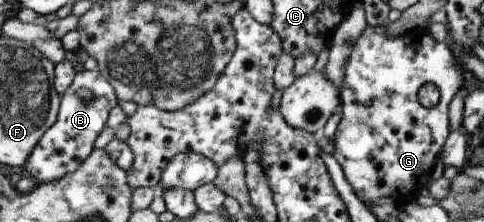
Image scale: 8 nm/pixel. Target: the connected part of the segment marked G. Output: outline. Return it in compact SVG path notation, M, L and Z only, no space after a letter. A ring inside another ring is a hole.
M366 25L346 58L342 70L344 78L339 90L341 115L333 138L332 156L342 168L346 182L352 186L354 196L364 206L370 206L382 196L418 194L428 184L432 166L450 132L448 107L451 98L460 92L464 78L454 62L448 43L437 42L425 28L411 30L396 38L388 38L383 31L384 26ZM426 82L432 82L439 92L438 102L432 108L420 105L416 97L420 86Z

